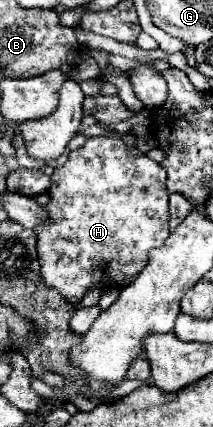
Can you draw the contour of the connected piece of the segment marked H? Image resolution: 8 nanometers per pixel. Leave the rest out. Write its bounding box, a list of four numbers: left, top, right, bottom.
[34,136,168,304]

